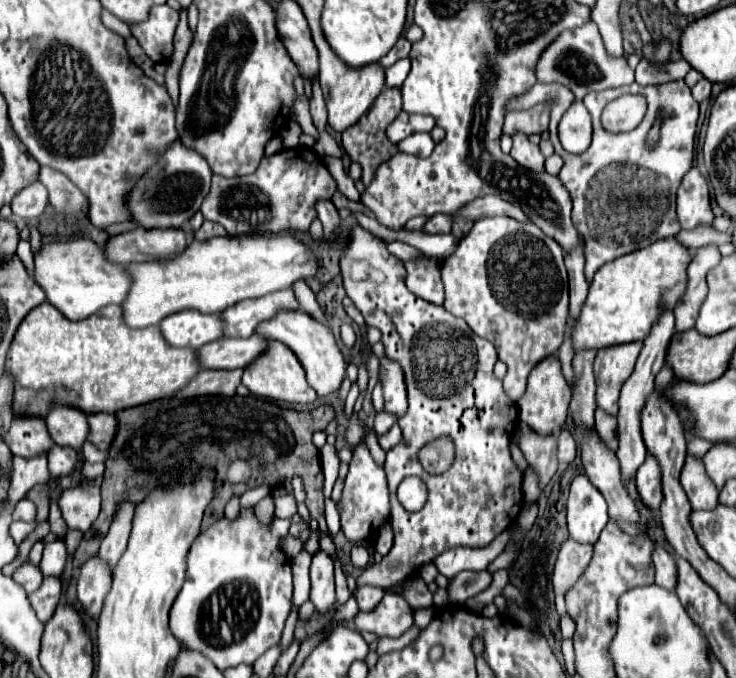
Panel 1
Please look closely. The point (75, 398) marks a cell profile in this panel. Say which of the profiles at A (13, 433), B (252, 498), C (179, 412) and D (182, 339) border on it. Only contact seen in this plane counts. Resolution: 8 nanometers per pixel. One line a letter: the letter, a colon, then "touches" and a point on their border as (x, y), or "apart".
A: touches (29, 415)
B: apart
C: touches (144, 403)
D: touches (173, 345)

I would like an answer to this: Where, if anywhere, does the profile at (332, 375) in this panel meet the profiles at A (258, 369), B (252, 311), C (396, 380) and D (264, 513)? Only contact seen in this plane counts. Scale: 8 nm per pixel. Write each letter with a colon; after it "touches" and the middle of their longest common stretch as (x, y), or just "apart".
A: touches (300, 363)
B: touches (274, 317)
C: apart
D: apart

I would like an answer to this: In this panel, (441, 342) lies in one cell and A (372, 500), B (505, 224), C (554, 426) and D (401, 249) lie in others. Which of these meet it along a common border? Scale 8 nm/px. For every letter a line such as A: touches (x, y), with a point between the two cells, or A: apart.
A: touches (388, 491)
B: touches (472, 329)
C: touches (517, 412)
D: touches (393, 253)

